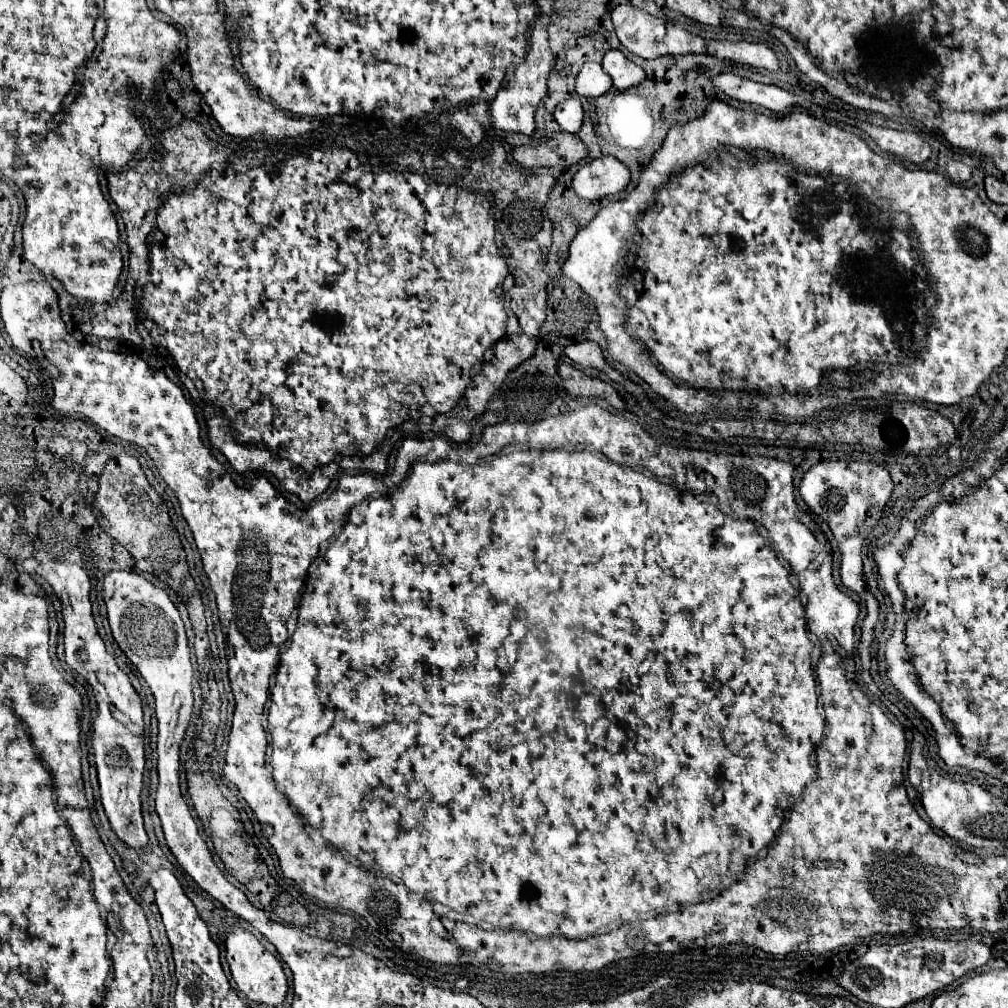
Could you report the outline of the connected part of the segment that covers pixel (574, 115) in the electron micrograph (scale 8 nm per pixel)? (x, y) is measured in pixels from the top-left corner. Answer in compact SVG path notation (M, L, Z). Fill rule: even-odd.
M567 99L561 101L555 107L555 121L559 123L559 127L567 133L577 133L581 123L583 123L583 107L579 103L579 99Z

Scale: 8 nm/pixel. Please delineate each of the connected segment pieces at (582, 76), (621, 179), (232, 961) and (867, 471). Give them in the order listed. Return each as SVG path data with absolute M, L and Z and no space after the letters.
M593 61L583 63L577 75L577 93L581 97L599 97L607 93L611 87L613 87L611 77L603 71L599 63L593 63Z
M611 155L585 163L573 177L571 185L583 199L597 201L623 191L629 183L629 169Z
M243 927L231 931L227 935L225 947L227 947L225 957L227 957L233 981L237 983L239 991L243 991L251 1001L263 1003L263 1005L273 1005L275 1007L275 1005L281 1005L285 1001L285 995L287 995L287 989L289 989L285 971L283 971L281 963L277 961L277 957L271 955L251 931L247 931Z
M821 461L815 467L811 467L803 479L799 493L803 501L811 507L813 513L817 513L833 531L835 541L839 543L841 551L841 579L843 585L851 591L855 591L865 603L867 603L867 617L863 621L863 637L859 651L863 657L869 657L871 641L873 641L873 627L877 623L879 605L875 597L867 591L867 585L863 581L863 561L861 561L861 547L863 541L869 537L869 533L875 529L875 525L881 519L883 507L889 501L893 491L893 481L885 467L875 463L859 463L859 461Z

